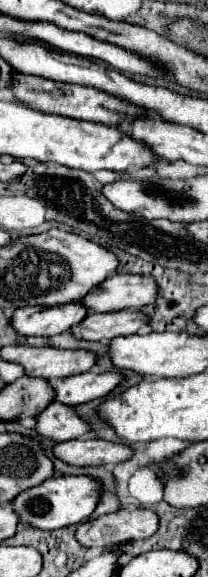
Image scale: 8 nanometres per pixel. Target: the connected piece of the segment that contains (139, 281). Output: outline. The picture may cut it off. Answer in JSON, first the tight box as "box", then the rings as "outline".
{"box":[80,273,158,313],"outline":[[[114,273],[96,291],[90,291],[80,303],[90,311],[106,313],[118,309],[142,309],[152,305],[158,295],[158,283],[152,275]]]}

